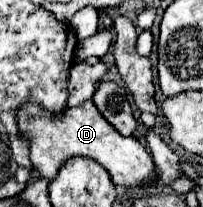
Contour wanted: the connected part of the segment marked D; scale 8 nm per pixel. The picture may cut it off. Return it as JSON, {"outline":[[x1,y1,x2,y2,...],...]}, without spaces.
{"outline":[[92,99,56,117,52,117,46,109,40,109,38,105,22,105,18,113,18,125,20,131,30,137,30,159,34,169,50,181,58,175,60,167,72,157,94,159,110,173,112,183,124,189,136,191,144,185,152,187,156,181,156,163,152,155,146,151,146,147,138,143,134,137,124,137,112,125,108,125,108,121,96,109]]}

